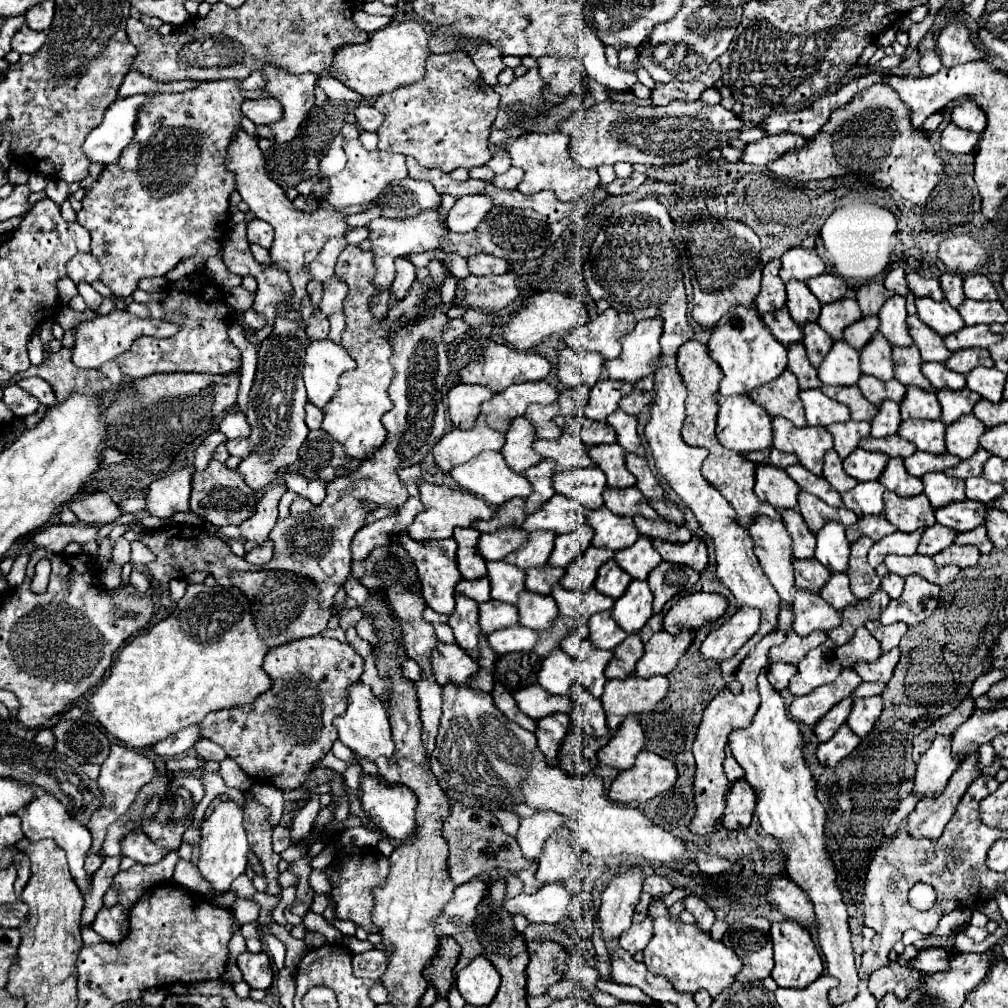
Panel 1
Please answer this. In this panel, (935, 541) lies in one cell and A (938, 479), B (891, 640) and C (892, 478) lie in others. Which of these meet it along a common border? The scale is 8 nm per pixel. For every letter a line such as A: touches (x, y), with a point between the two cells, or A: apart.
A: apart
B: apart
C: apart

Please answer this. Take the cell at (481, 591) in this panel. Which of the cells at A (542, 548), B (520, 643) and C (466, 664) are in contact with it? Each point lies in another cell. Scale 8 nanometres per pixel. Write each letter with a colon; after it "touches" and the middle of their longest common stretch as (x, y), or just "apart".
A: apart
B: apart
C: apart

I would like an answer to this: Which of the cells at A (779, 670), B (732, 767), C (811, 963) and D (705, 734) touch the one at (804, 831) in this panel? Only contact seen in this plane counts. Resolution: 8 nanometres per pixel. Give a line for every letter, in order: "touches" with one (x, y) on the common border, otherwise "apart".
A: touches (770, 683)
B: touches (738, 763)
C: touches (820, 953)
D: touches (755, 712)

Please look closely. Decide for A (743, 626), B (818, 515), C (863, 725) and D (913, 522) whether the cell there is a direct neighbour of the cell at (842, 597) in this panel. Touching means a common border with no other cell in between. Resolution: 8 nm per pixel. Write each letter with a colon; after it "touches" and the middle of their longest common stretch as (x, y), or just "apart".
A: apart
B: apart
C: apart
D: apart

